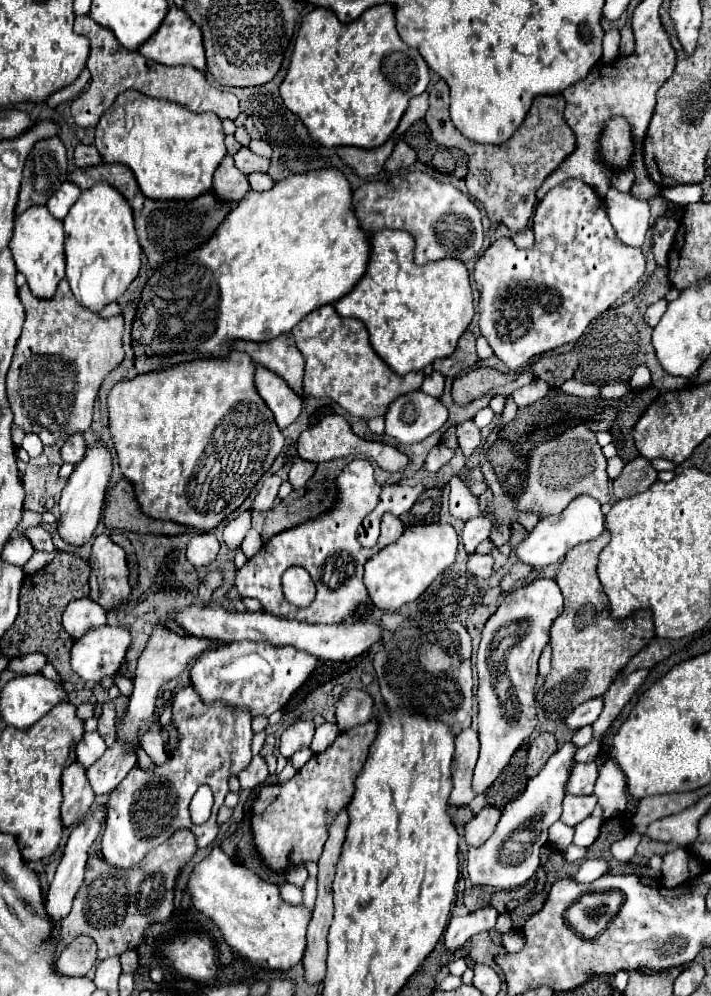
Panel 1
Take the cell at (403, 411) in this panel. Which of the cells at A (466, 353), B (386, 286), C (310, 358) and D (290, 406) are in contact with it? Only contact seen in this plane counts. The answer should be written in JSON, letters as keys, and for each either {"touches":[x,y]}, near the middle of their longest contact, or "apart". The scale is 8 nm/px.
{"A":"apart","B":"apart","C":{"touches":[398,397]},"D":"apart"}

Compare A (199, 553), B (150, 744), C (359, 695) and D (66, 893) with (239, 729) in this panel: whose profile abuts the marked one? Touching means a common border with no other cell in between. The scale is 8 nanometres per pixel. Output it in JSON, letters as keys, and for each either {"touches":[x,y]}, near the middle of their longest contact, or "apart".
{"A":"apart","B":{"touches":[165,762]},"C":"apart","D":{"touches":[104,821]}}

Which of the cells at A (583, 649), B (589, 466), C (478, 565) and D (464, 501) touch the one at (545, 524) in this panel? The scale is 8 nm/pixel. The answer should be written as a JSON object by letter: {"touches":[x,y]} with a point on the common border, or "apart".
{"A":{"touches":[581,542]},"B":{"touches":[570,501]},"C":"apart","D":"apart"}

